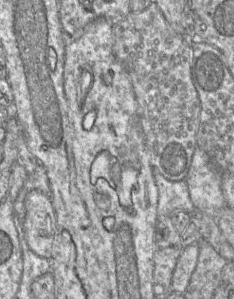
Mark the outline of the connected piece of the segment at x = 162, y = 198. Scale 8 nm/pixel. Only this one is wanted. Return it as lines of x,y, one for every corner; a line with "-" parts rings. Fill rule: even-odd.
153,170
153,176
158,188
158,216
169,216
176,210
188,213
194,211
195,207
190,199
185,180
168,180
158,170

